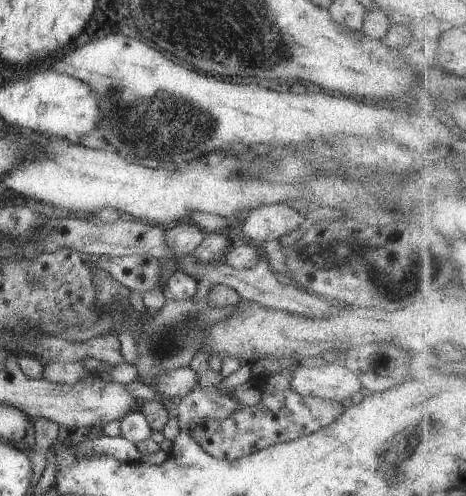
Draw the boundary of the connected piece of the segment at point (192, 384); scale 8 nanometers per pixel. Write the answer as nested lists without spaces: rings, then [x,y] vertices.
[[[190,366],[158,374],[153,388],[160,394],[170,398],[180,398],[198,385],[197,373]]]

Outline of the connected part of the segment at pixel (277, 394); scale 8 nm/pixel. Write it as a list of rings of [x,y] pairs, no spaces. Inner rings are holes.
[[[298,363],[277,374],[252,377],[256,388],[264,392],[262,400],[255,406],[241,406],[229,418],[202,421],[194,428],[196,443],[212,457],[236,461],[264,448],[296,441],[329,426],[345,412],[345,408],[334,400],[303,396],[294,391],[289,381],[291,370],[297,366]]]

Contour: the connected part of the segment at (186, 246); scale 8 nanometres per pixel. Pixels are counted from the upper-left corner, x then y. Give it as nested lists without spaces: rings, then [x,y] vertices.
[[[192,221],[179,222],[165,228],[166,245],[172,257],[192,255],[205,236],[204,230]]]

